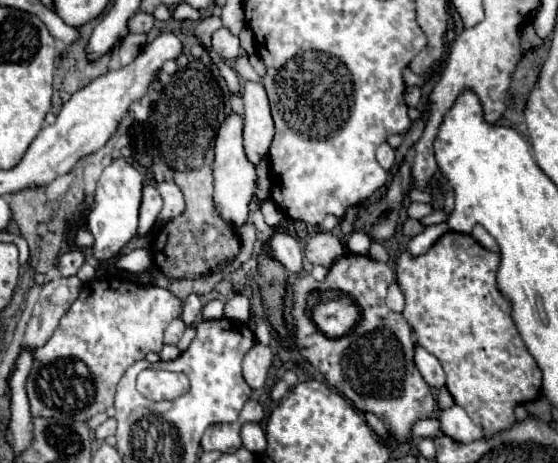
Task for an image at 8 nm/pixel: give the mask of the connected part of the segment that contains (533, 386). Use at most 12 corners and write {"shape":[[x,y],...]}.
{"shape":[[448,231],[396,263],[404,319],[484,437],[538,397],[496,287],[500,255]]}

